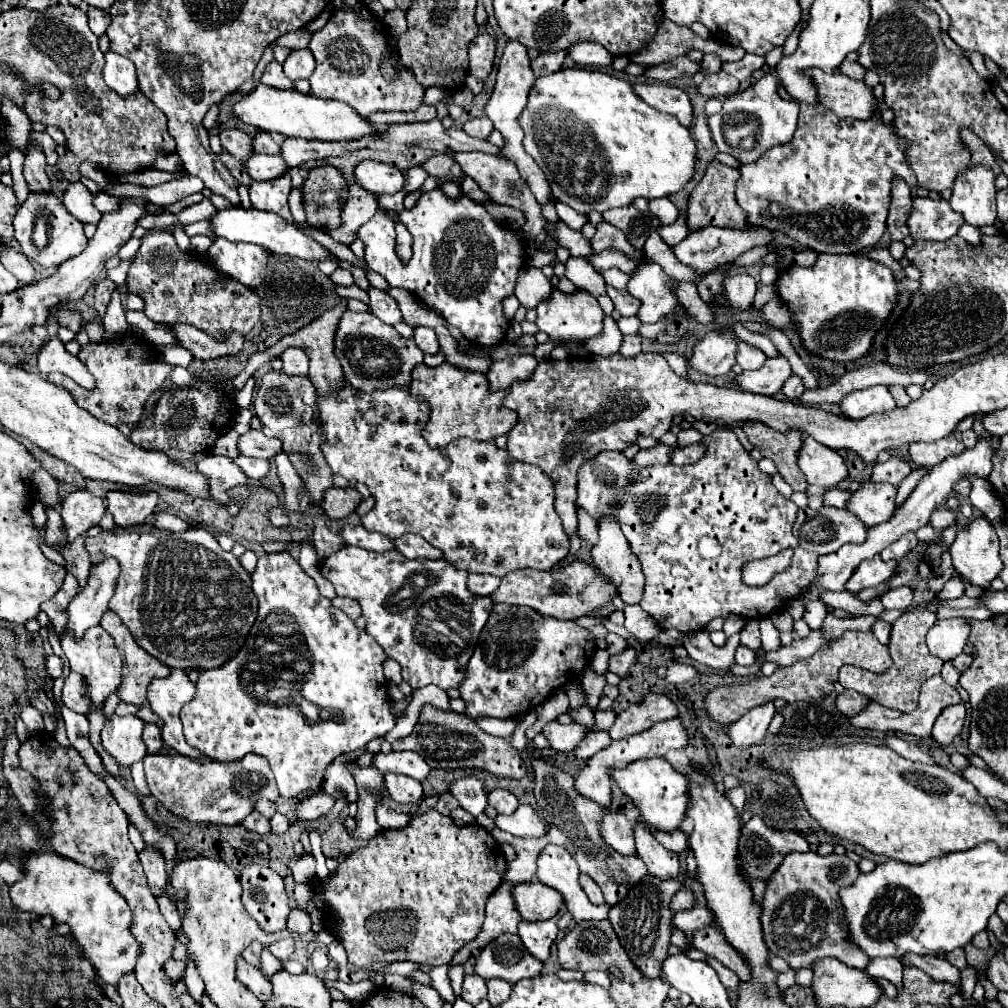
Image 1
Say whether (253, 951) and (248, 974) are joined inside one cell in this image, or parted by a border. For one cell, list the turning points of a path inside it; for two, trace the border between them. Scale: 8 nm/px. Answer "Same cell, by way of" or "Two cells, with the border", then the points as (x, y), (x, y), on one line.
Two cells, with the border (241, 955), (249, 964), (252, 964), (253, 966), (260, 968)

